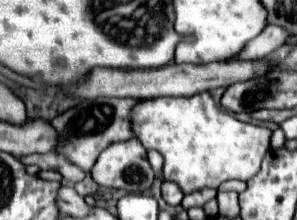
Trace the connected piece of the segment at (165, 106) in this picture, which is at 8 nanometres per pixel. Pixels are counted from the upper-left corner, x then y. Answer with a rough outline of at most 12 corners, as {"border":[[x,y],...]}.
{"border":[[208,92],[132,112],[184,194],[250,180],[272,130]]}

